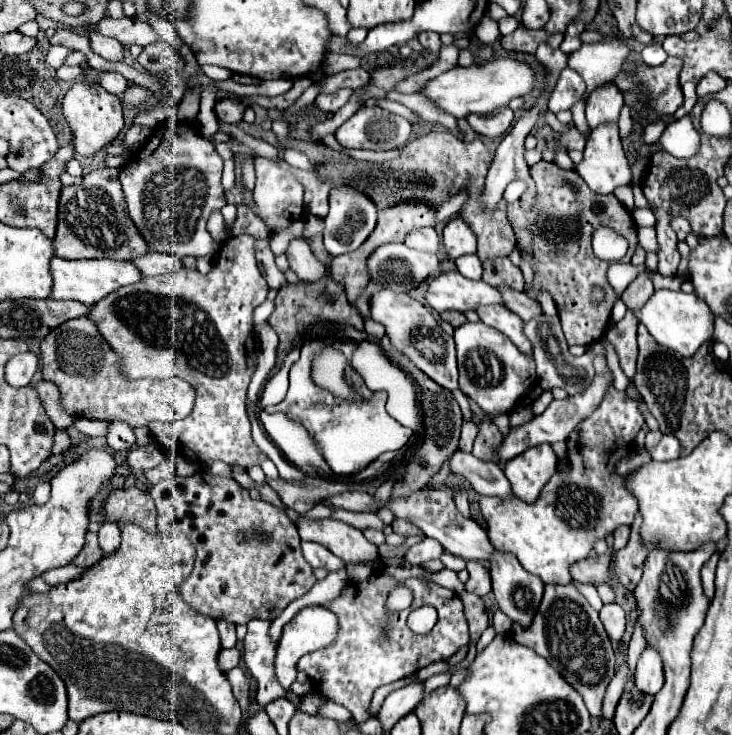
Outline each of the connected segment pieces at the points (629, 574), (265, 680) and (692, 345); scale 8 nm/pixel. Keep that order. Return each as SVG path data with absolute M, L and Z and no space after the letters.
M637 512L633 524L631 524L631 538L627 542L627 546L623 550L615 552L615 568L613 574L615 578L619 578L619 582L627 588L633 590L637 586L637 582L641 580L641 572L643 572L643 562L647 558L647 546L641 538L641 514Z
M251 620L247 624L247 636L243 640L243 662L257 680L257 702L267 706L269 702L283 698L285 690L277 682L273 662L277 654L277 644L269 638L269 620Z
M657 290L651 300L637 310L637 318L641 324L647 326L651 336L665 348L677 350L681 356L691 358L701 344L709 342L713 338L713 314L707 304L701 304L697 296L685 294L685 292L673 292L673 290Z

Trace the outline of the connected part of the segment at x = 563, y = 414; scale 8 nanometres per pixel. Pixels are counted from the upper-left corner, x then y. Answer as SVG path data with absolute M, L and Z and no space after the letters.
M611 372L607 376L595 376L593 384L583 394L575 394L575 396L569 396L565 400L553 400L549 404L549 408L541 416L535 416L531 422L523 424L523 426L519 426L515 430L511 430L509 436L503 440L503 444L497 450L497 454L501 458L501 464L505 464L507 460L519 456L521 452L525 452L527 448L533 448L537 444L543 444L543 442L549 442L549 444L553 444L553 442L565 442L567 436L569 436L569 432L581 420L585 420L595 410L595 406L601 402L601 396L605 394L605 384L609 384L609 380L611 380Z

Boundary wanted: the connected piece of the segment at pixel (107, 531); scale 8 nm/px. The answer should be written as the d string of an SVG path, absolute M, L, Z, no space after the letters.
M103 522L101 524L99 544L101 544L103 556L111 556L119 548L119 544L121 544L121 532L119 532L117 524L111 524L111 522Z

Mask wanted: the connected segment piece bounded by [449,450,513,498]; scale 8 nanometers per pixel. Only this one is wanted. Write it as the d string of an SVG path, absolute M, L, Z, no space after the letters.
M457 450L449 460L451 472L461 474L477 494L481 496L497 496L497 498L509 498L513 496L511 484L505 478L501 466L493 462L481 462L473 454Z

